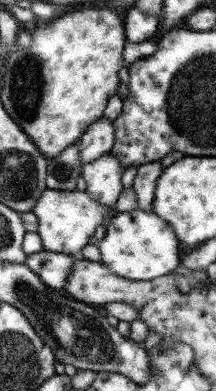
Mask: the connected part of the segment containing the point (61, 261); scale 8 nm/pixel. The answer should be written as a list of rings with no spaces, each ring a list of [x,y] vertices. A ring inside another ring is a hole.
[[[43,251],[28,255],[25,265],[29,266],[41,281],[58,291],[66,292],[66,287],[77,259],[83,259],[80,255],[67,255],[65,253],[53,253]]]

